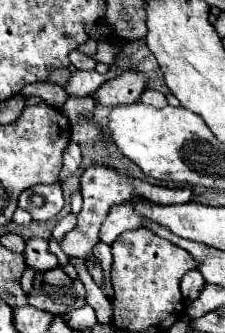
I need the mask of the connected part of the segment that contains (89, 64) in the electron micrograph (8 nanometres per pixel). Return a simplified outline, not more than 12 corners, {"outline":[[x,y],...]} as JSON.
{"outline":[[72,51],[70,63],[76,69],[94,69],[96,61],[80,51]]}

